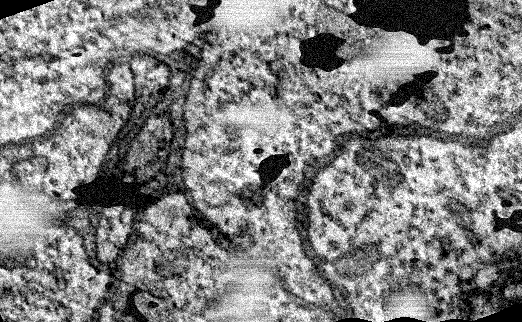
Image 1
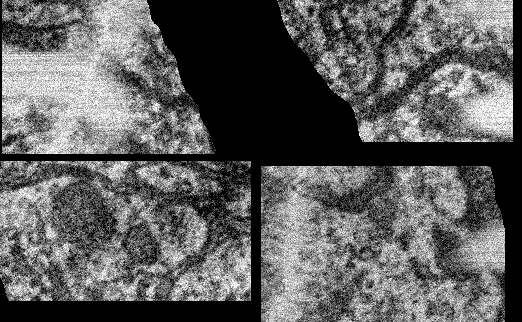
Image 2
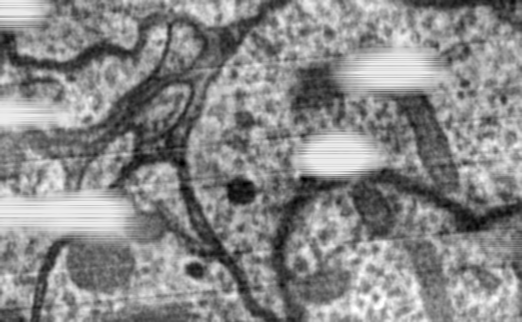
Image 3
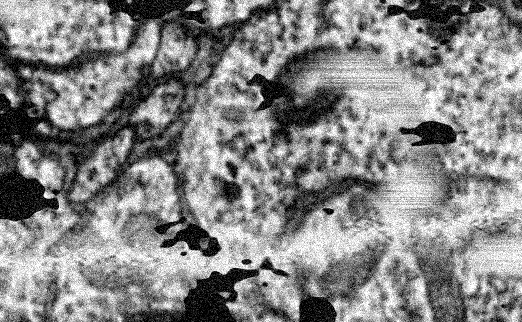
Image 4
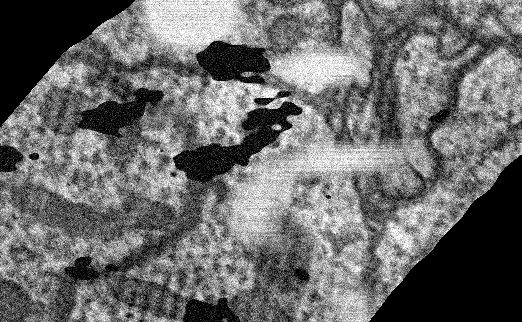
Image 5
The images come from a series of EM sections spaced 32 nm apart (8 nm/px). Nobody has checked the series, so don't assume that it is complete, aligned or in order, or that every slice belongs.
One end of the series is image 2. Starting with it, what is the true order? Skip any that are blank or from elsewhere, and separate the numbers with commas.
2, 4, 5, 3, 1

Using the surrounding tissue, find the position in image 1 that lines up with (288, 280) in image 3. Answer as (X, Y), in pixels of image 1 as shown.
(326, 264)

